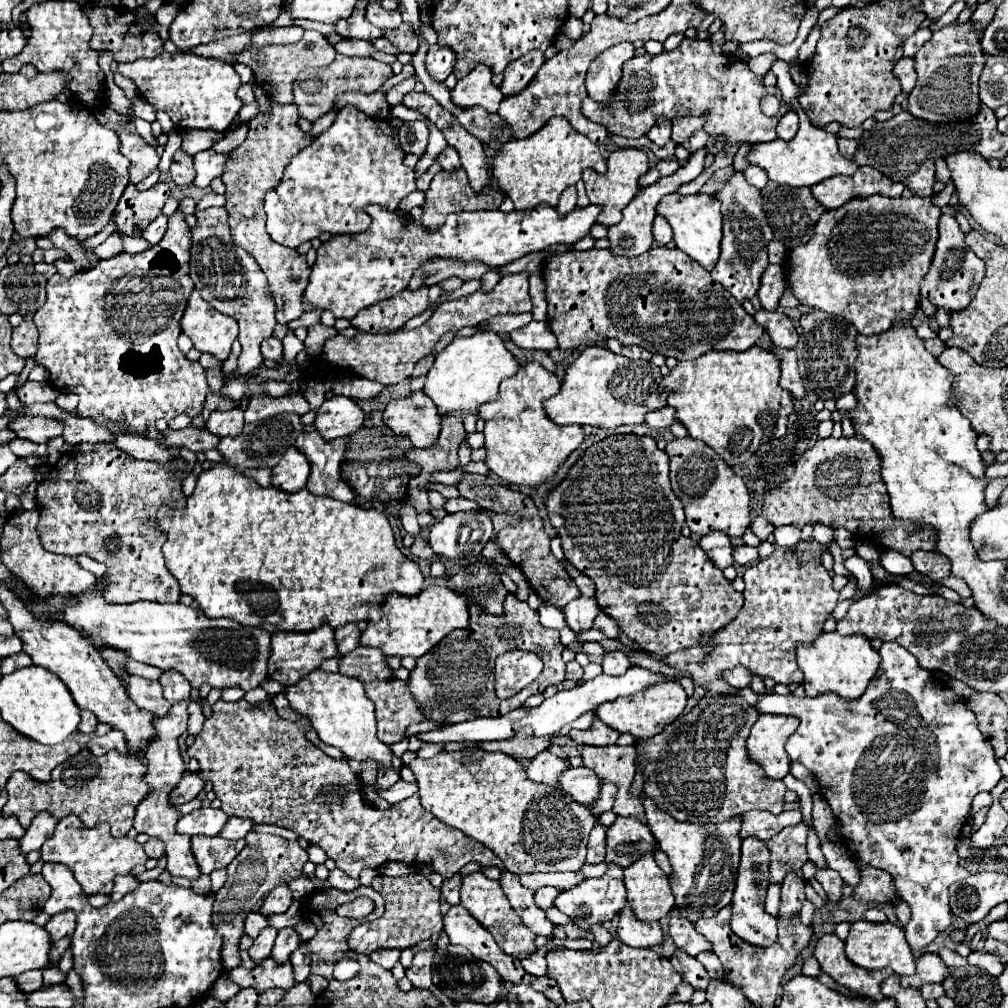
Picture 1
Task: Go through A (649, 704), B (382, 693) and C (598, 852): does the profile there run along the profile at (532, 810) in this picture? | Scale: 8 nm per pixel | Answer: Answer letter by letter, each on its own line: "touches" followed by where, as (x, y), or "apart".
A: apart
B: apart
C: touches (587, 842)

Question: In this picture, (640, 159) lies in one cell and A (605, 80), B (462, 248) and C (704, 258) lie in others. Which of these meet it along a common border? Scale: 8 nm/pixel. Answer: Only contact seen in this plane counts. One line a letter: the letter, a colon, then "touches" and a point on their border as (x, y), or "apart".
A: apart
B: touches (599, 210)
C: apart

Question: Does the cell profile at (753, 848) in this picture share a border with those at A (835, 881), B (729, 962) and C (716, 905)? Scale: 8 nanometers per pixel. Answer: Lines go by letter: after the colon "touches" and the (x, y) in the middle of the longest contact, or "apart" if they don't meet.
A: apart
B: touches (747, 942)
C: touches (737, 873)

